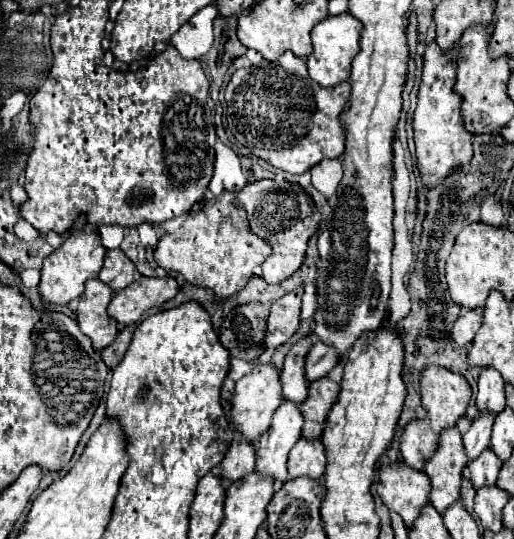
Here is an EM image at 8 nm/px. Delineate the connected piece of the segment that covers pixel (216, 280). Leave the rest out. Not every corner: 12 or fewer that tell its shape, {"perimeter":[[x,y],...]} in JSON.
{"perimeter":[[222,192],[154,260],[226,300],[272,248]]}

